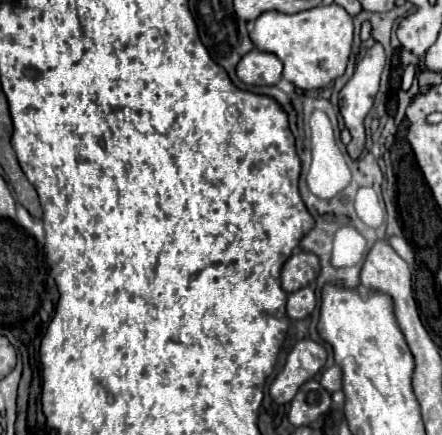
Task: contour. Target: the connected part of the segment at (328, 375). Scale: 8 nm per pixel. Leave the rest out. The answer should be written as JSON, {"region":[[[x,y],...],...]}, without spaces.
{"region":[[[331,366],[321,374],[321,384],[327,392],[335,392],[341,390],[341,368],[339,366]]]}

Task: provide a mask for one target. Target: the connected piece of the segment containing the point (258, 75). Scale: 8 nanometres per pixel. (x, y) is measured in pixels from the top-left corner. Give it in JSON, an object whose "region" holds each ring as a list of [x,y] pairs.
{"region":[[[253,50],[237,64],[237,76],[245,84],[253,86],[275,86],[281,80],[283,64],[275,54]]]}

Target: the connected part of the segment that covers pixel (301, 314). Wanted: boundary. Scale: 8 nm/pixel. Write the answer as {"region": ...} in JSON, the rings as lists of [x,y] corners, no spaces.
{"region":[[[305,286],[297,292],[291,292],[289,298],[287,298],[287,316],[293,318],[293,320],[301,320],[301,318],[305,318],[307,314],[313,312],[315,302],[317,302],[315,292],[309,286]]]}

